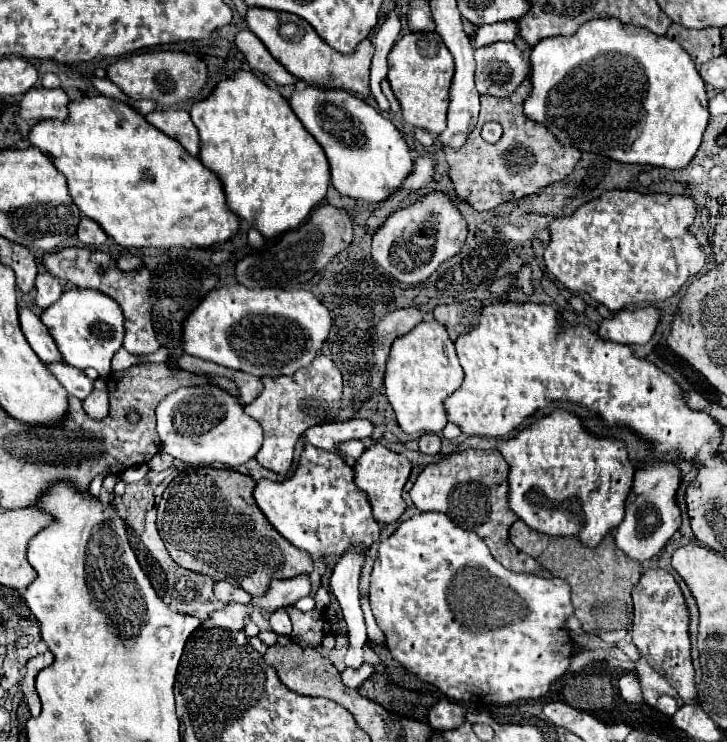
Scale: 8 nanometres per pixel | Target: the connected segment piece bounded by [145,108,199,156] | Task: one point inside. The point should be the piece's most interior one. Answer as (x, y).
(176, 123)

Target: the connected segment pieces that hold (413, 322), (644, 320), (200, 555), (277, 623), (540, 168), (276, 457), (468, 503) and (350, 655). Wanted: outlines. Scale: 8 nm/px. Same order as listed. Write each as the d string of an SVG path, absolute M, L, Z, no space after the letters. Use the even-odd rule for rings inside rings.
M399 308L389 312L377 326L375 330L375 372L371 374L371 388L379 390L383 388L383 372L385 372L385 360L389 356L391 344L397 336L403 336L411 332L419 322L423 320L423 312L419 308Z
M655 306L625 308L615 312L613 318L603 320L597 334L617 344L647 344L655 334L659 318L661 312Z
M189 466L181 470L165 488L163 498L157 510L157 528L163 536L163 542L171 554L171 558L191 570L205 576L211 576L215 582L225 580L249 592L251 596L263 596L267 592L273 578L295 578L299 574L309 574L313 570L313 560L307 552L295 548L287 542L265 518L253 498L255 480L247 474L227 468L209 468L209 466Z
M285 610L273 612L273 616L269 618L269 624L271 624L271 630L275 634L283 634L283 636L289 636L291 634L291 620L287 618L287 612Z
M525 80L509 98L481 96L479 122L467 136L465 144L459 150L443 148L457 198L467 202L477 212L491 210L509 200L519 200L537 192L545 184L567 178L581 158L579 150L559 144L549 128L543 128L543 124L523 116L523 100L527 98L527 92L531 92L531 80ZM489 120L495 120L503 126L503 136L497 144L487 144L481 138L481 126Z
M321 354L309 366L299 368L295 374L263 378L263 384L265 388L259 398L245 406L245 412L255 418L265 432L263 446L255 460L275 474L287 474L293 464L295 444L303 432L321 422L331 422L337 416L343 392L343 376L331 358Z
M465 448L453 452L451 456L429 464L411 488L411 498L415 506L423 512L443 512L461 528L477 532L489 546L495 560L513 572L533 572L537 576L551 576L535 558L519 552L509 540L509 528L519 518L511 512L507 504L507 476L509 464L497 448Z
M347 550L341 560L337 562L329 586L335 598L341 604L345 622L347 622L347 638L349 638L349 652L347 652L347 666L359 668L363 664L363 646L367 642L367 630L363 622L363 610L359 604L359 574L365 562L363 550Z

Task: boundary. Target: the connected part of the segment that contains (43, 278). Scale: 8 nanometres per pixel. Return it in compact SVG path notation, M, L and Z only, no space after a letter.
M49 272L37 276L35 288L37 288L35 306L37 306L41 312L43 312L47 306L51 306L53 302L57 302L57 300L61 298L61 294L63 294L63 288L61 288L59 280L57 280L55 276L51 276Z

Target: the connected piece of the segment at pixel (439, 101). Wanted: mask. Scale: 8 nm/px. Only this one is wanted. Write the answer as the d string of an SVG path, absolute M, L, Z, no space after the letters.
M409 32L389 52L389 84L403 108L403 116L411 126L419 126L433 134L441 134L447 122L449 84L453 78L451 52L437 32Z

